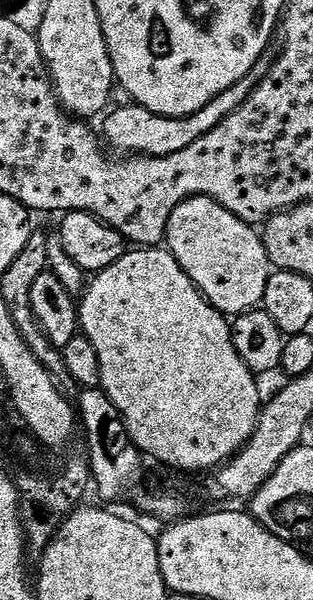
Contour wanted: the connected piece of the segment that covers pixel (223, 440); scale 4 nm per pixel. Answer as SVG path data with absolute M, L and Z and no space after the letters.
M131 248L126 254L121 256L109 268L98 271L88 281L81 297L78 299L79 307L79 330L97 348L97 360L101 360L101 388L113 400L117 412L121 412L123 423L127 429L127 434L135 449L142 452L148 459L156 458L159 462L164 462L167 466L172 466L175 470L203 470L211 472L231 461L253 436L255 425L259 422L261 413L261 401L259 402L259 386L256 375L241 360L241 356L235 347L235 341L231 335L233 329L228 315L221 313L213 304L209 304L203 297L193 280L185 276L181 264L166 248Z

